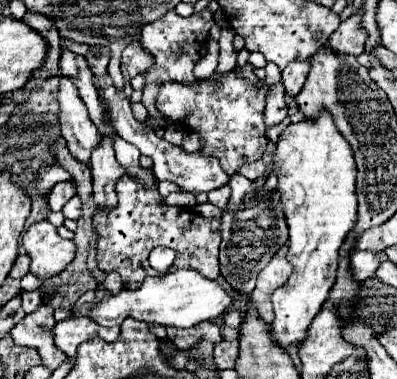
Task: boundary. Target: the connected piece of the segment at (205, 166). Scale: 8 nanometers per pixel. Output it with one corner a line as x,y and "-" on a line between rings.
91,47
91,55
87,55
87,63
89,63
91,71
93,71
93,85
95,85
97,93
99,93
101,103
107,105
107,117
111,119
111,125
115,127
117,135
121,135
125,141
133,143
133,145
141,151
141,155
147,155
147,157
153,159
153,163
155,163
155,165
153,165
155,177
157,177
159,181
171,181
171,183
175,183
181,191
193,193
193,195
203,193
203,191
209,193
211,189
219,189
219,187
227,185
229,177
227,177
227,173
221,169
221,165
219,165
219,161
217,161
215,157
207,157
207,155
203,155
203,153
199,153
199,151
187,153
187,151
183,151
181,147
175,147
175,145
171,145
169,141
159,139
151,127
141,125
141,123
133,117
129,99
125,97
123,91
119,91
119,89
113,85
113,79
111,79
109,73
107,73
109,59
111,59
111,51

